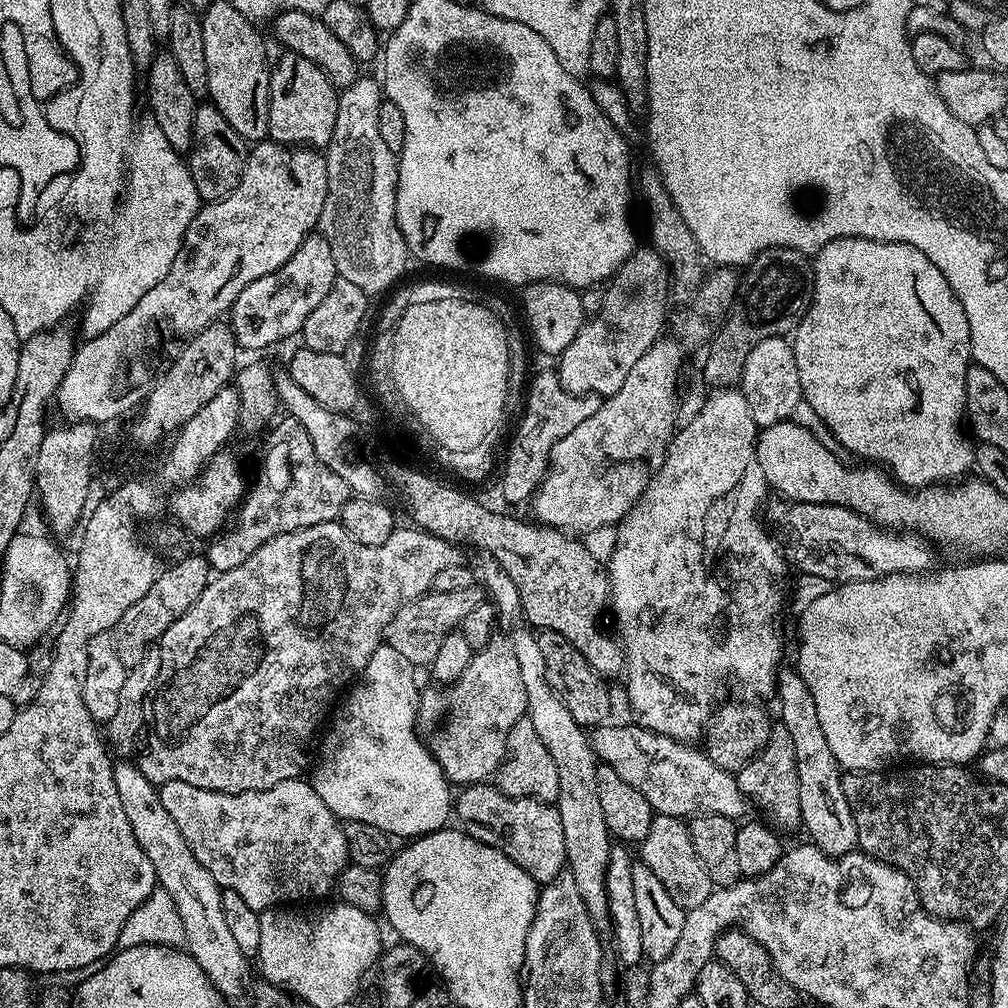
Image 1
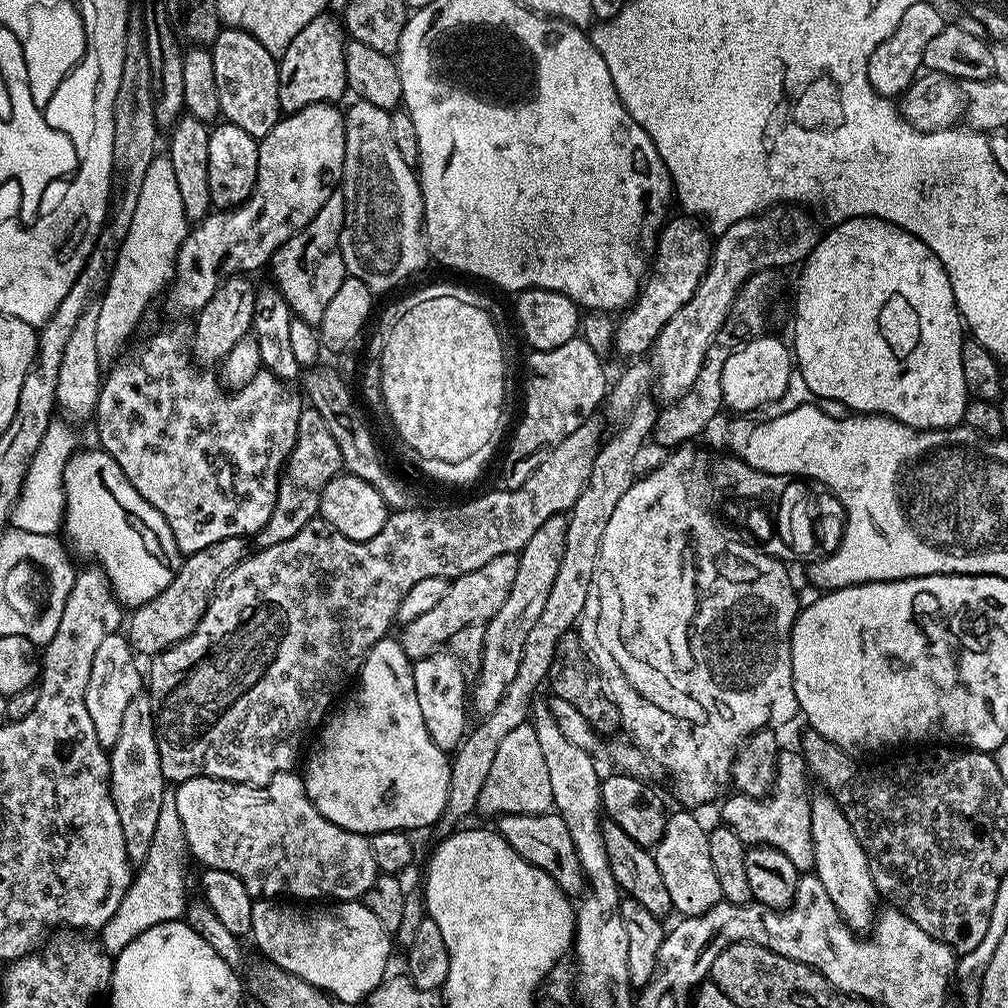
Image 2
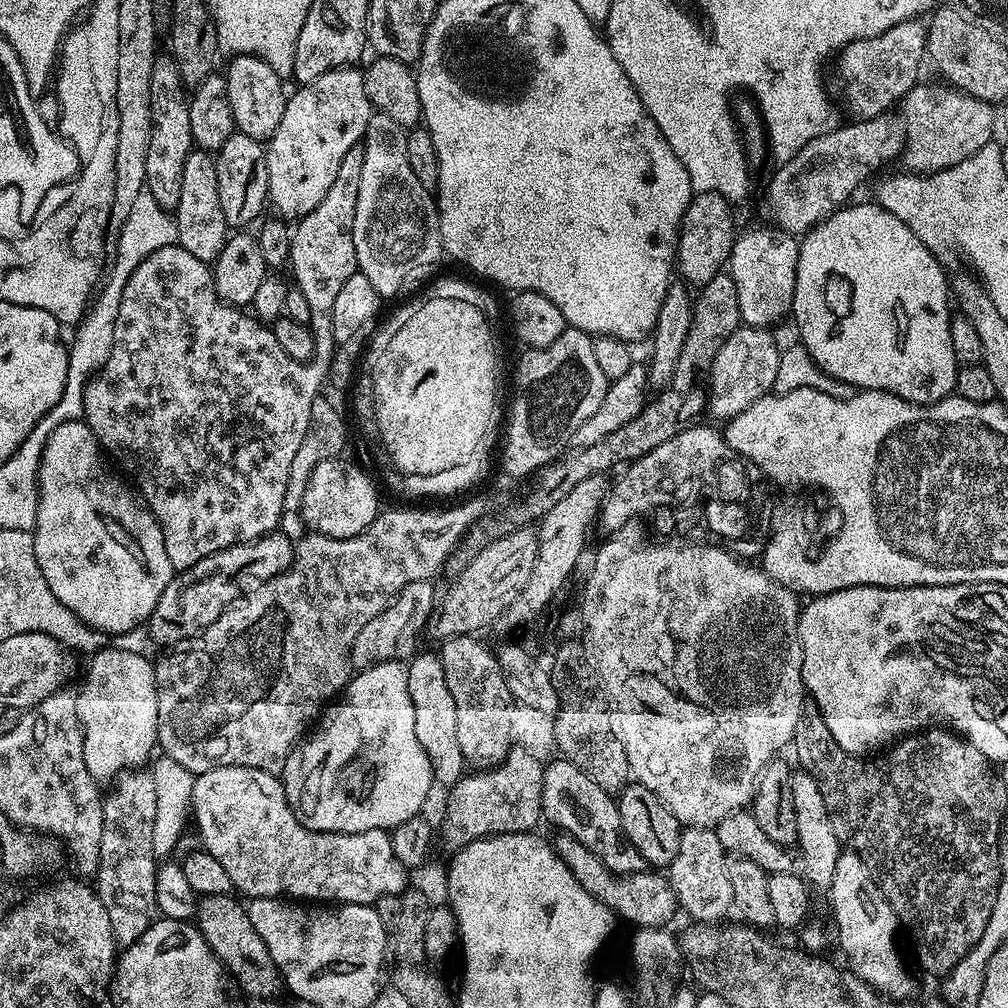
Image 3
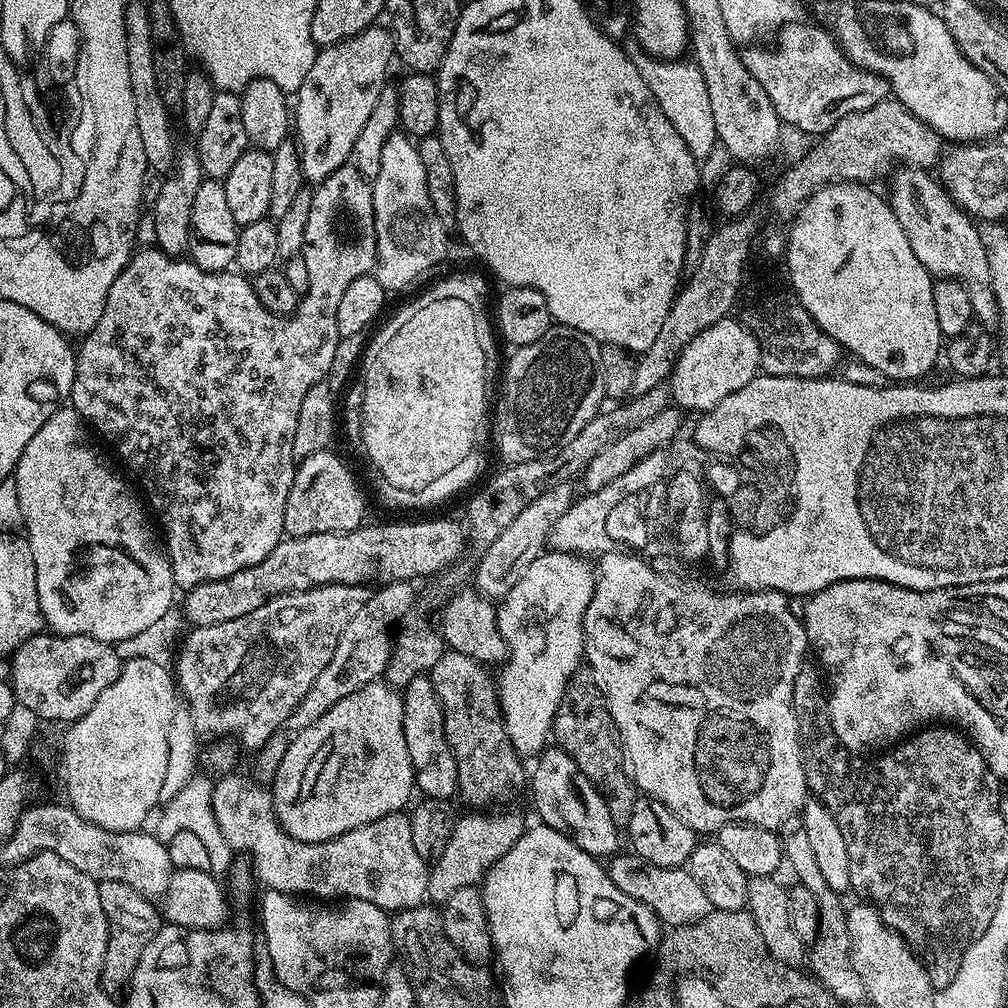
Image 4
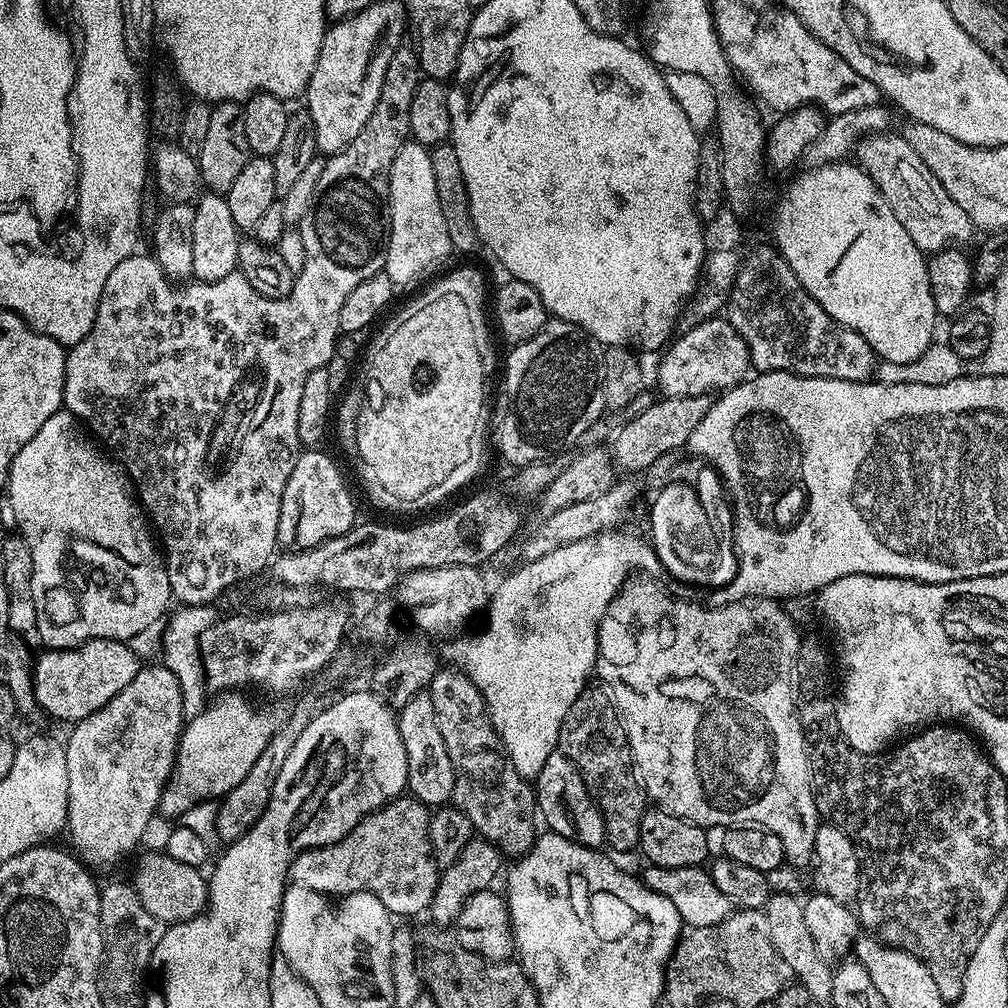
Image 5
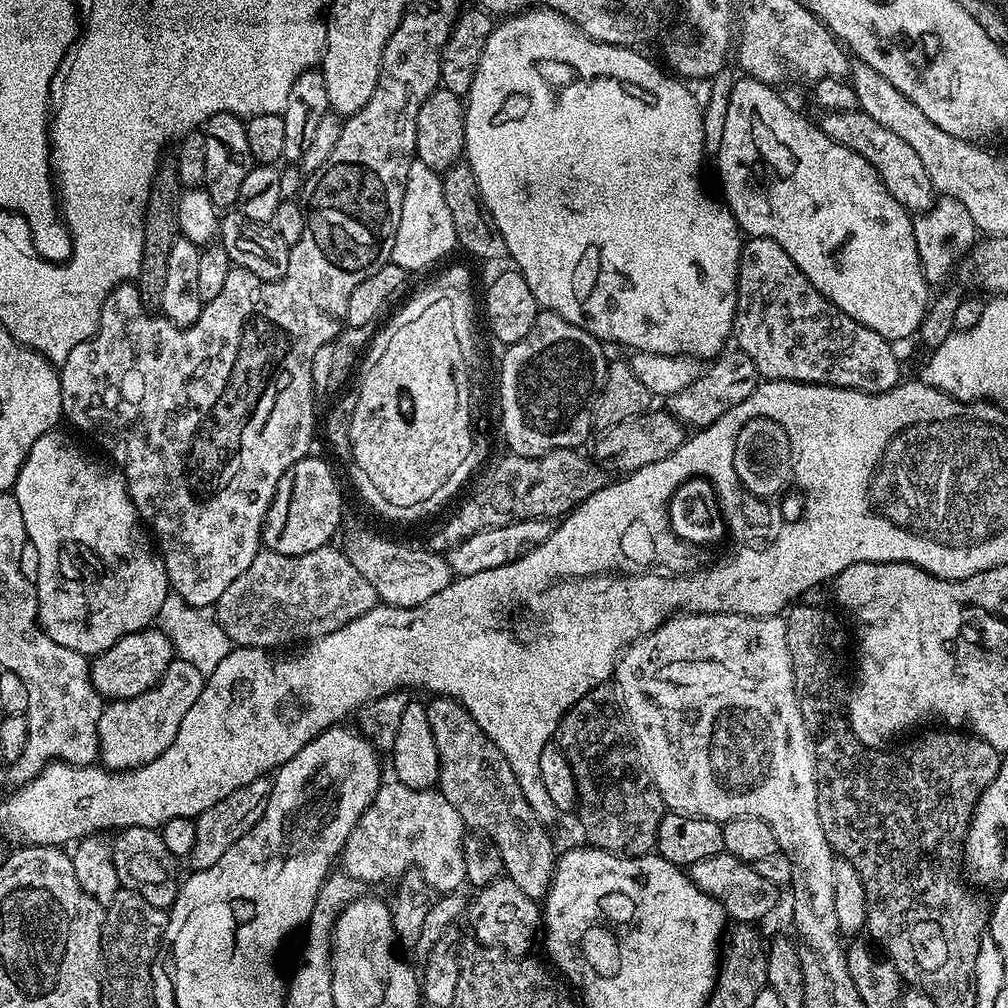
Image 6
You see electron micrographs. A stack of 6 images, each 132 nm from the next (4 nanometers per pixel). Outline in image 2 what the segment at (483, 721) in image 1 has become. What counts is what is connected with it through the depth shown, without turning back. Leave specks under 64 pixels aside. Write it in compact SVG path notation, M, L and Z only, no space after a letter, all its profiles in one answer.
M561 514L548 518L526 546L520 549L518 555L518 575L514 578L514 586L510 594L506 594L506 602L502 602L502 610L494 614L484 630L484 657L480 663L480 671L475 673L476 688L471 689L470 704L480 714L487 714L494 710L506 694L506 688L514 679L518 666L522 661L522 650L526 641L526 634L533 629L534 622L542 615L551 587L558 575L562 561L563 547L566 546L566 530L568 516Z

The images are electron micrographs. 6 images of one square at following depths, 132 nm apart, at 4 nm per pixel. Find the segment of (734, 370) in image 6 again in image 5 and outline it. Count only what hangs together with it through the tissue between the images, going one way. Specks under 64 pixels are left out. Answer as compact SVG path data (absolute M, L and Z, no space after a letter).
M664 396L653 399L652 405L646 410L635 413L632 421L620 432L614 448L614 460L632 472L640 472L643 468L655 465L669 454L676 454L679 448L687 445L690 434L702 418L706 418L706 410L710 410L713 397L706 396Z

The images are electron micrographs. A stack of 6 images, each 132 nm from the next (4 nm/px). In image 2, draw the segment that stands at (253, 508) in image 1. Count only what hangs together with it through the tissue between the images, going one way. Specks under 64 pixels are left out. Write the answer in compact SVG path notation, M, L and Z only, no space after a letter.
M304 406L300 412L297 426L297 436L292 453L284 464L280 477L278 498L274 502L274 510L270 514L270 522L255 533L254 544L257 549L278 546L278 542L286 542L298 534L313 520L317 519L320 510L322 490L335 476L341 475L344 463L342 454L338 454L338 442L334 442L334 434L330 434L330 426L311 406Z

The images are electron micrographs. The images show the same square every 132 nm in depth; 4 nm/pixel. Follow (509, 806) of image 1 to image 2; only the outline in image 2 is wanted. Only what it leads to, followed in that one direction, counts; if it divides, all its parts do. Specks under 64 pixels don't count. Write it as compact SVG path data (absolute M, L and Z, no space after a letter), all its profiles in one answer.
M555 811L534 814L510 814L499 817L498 831L526 862L538 866L538 870L546 870L554 882L570 898L576 898L583 893L586 885L584 883L584 871L578 862L578 854L574 850L574 840L570 838L570 830L566 830L566 822L557 816Z

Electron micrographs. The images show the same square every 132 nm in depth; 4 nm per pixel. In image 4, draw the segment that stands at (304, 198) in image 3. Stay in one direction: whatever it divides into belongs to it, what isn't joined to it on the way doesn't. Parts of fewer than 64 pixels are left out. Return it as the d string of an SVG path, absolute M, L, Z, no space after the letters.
M373 26L346 38L337 44L321 47L316 54L306 82L294 93L294 140L300 149L300 169L304 172L305 181L319 182L346 162L354 142L358 142L358 133L366 126L374 102L378 102L381 90L386 86L388 63L394 60L396 43L387 27Z

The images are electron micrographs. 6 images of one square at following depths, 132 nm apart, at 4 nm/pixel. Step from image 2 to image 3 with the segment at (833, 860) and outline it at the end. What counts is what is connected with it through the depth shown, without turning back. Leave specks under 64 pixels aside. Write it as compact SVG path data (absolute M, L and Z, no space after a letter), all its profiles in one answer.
M851 850L841 851L838 858L838 866L834 866L834 882L826 889L826 896L832 903L832 916L836 919L836 936L840 939L840 948L844 951L844 956L848 959L847 967L860 980L865 980L871 988L882 996L889 996L892 1000L907 1001L908 995L915 990L916 984L912 981L912 976L908 973L908 968L904 965L904 960L900 957L900 952L896 949L896 924L898 928L898 918L886 902L882 890L876 884L876 877L872 875L872 869L862 862L862 858Z

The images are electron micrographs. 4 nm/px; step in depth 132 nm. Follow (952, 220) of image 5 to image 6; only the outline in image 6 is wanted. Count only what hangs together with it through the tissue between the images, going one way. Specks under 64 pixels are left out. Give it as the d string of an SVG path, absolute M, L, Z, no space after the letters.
M855 110L853 112L825 111L824 117L818 120L818 127L824 131L834 142L862 154L870 166L882 178L886 190L890 190L892 197L896 199L909 213L919 214L927 212L934 203L934 189L930 178L926 174L926 166L918 159L918 154L907 142L902 142L894 130L886 130L886 126L874 122L870 114Z

